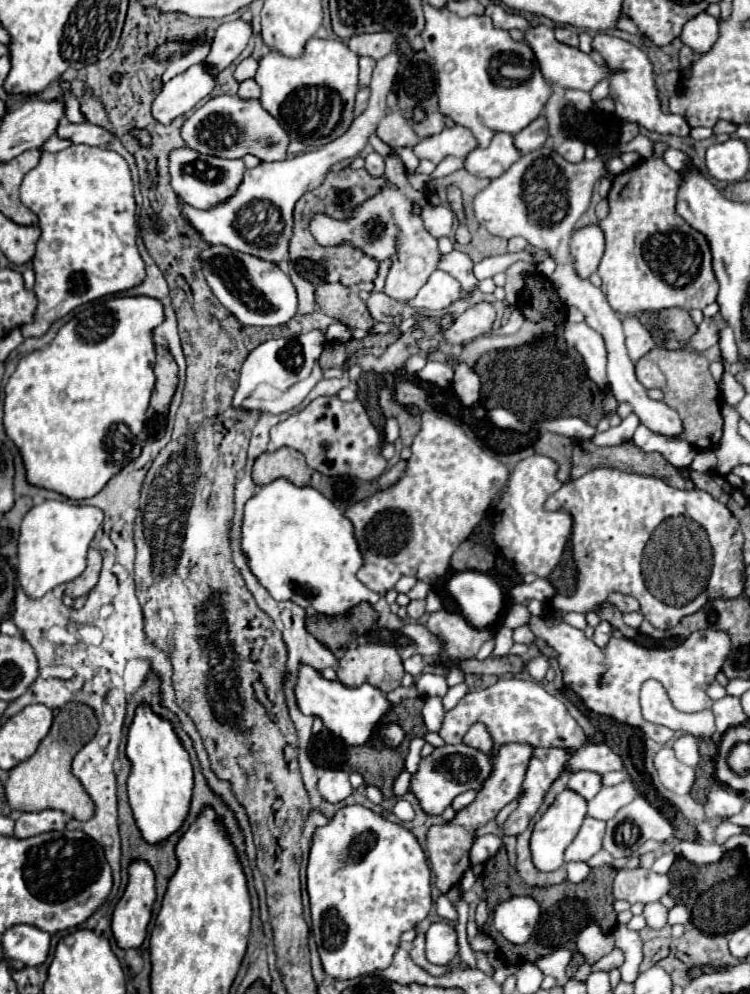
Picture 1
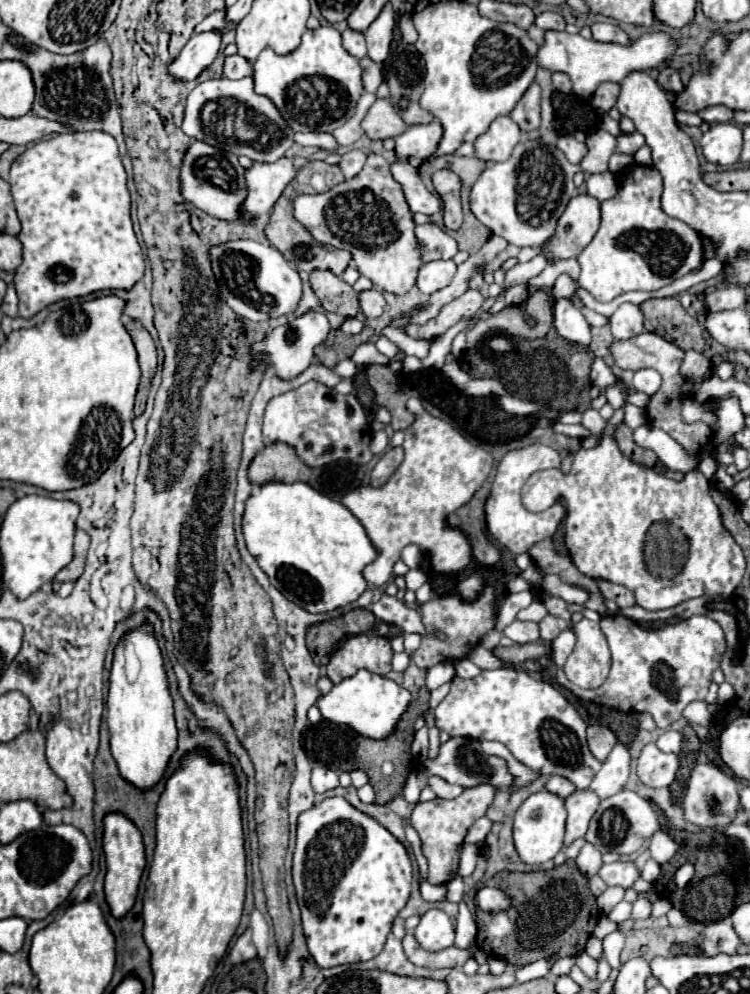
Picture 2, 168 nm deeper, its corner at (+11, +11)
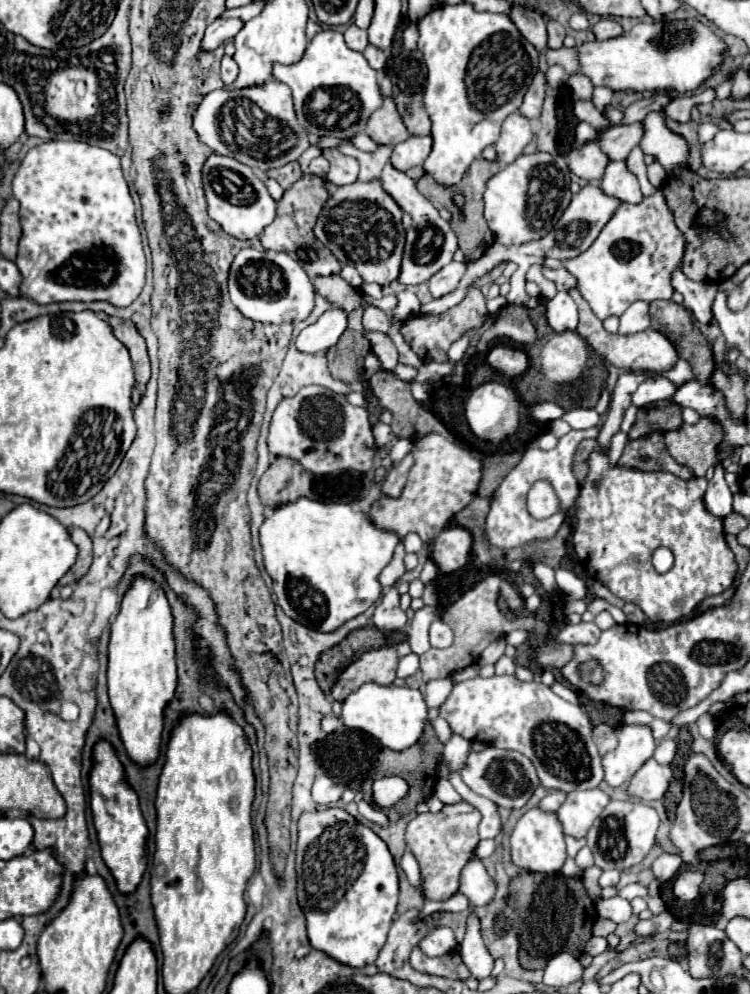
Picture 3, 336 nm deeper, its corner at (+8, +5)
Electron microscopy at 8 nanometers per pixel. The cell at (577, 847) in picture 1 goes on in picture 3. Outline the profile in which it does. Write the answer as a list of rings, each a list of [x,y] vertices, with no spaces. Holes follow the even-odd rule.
[[[600,789],[568,793],[564,805],[558,809],[558,819],[564,827],[564,833],[574,839],[586,837],[588,829],[604,811],[608,801],[610,797]]]

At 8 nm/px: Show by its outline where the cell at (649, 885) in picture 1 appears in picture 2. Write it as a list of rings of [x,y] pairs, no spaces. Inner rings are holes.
[[[615,861],[615,863],[603,865],[599,869],[599,877],[607,885],[621,885],[621,887],[627,889],[635,883],[635,879],[639,877],[639,871],[631,861]]]

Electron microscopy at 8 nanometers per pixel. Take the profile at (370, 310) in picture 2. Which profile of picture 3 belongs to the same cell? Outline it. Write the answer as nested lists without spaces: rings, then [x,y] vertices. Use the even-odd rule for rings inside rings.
[[[368,305],[364,309],[362,323],[364,323],[364,329],[366,331],[382,331],[382,333],[388,333],[388,327],[390,327],[388,315],[382,309],[374,307],[374,305]]]

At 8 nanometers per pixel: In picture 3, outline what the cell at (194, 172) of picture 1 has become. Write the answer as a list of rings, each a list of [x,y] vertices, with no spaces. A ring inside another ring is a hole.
[[[212,153],[202,167],[202,187],[208,203],[208,215],[236,239],[258,237],[276,217],[276,201],[270,197],[264,181],[254,173],[254,169],[236,159]]]

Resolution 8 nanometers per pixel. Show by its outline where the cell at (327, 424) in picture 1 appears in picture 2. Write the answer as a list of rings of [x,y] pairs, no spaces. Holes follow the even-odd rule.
[[[307,381],[299,389],[293,389],[283,395],[273,397],[265,409],[263,437],[267,443],[283,441],[283,443],[291,445],[307,467],[321,467],[321,465],[327,465],[327,463],[333,463],[339,459],[347,459],[351,463],[363,465],[363,463],[369,463],[373,457],[373,453],[369,449],[371,427],[367,423],[367,415],[365,415],[361,403],[357,401],[357,397],[355,395],[341,395],[335,389],[329,389],[327,385],[323,385],[319,381]]]

